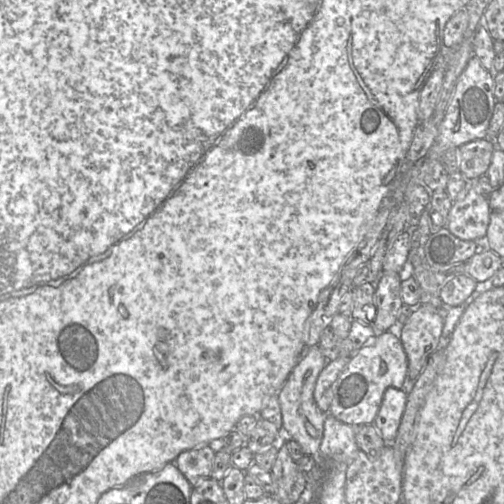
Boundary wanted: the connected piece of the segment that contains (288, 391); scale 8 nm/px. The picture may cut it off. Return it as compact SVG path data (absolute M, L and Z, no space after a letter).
M318 345L306 348L277 394L282 411L282 435L295 440L308 455L319 455L323 439L325 413L317 406L314 389L328 359Z

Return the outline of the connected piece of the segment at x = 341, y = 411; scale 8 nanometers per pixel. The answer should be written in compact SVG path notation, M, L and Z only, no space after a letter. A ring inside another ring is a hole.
M390 331L380 332L356 351L333 384L329 413L351 425L373 424L386 389L402 388L408 376L408 359L400 338Z

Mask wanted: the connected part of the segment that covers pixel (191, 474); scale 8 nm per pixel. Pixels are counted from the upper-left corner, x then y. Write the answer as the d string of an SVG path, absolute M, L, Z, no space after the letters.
M204 445L182 451L172 462L194 487L210 477L215 454L215 450L210 445Z

